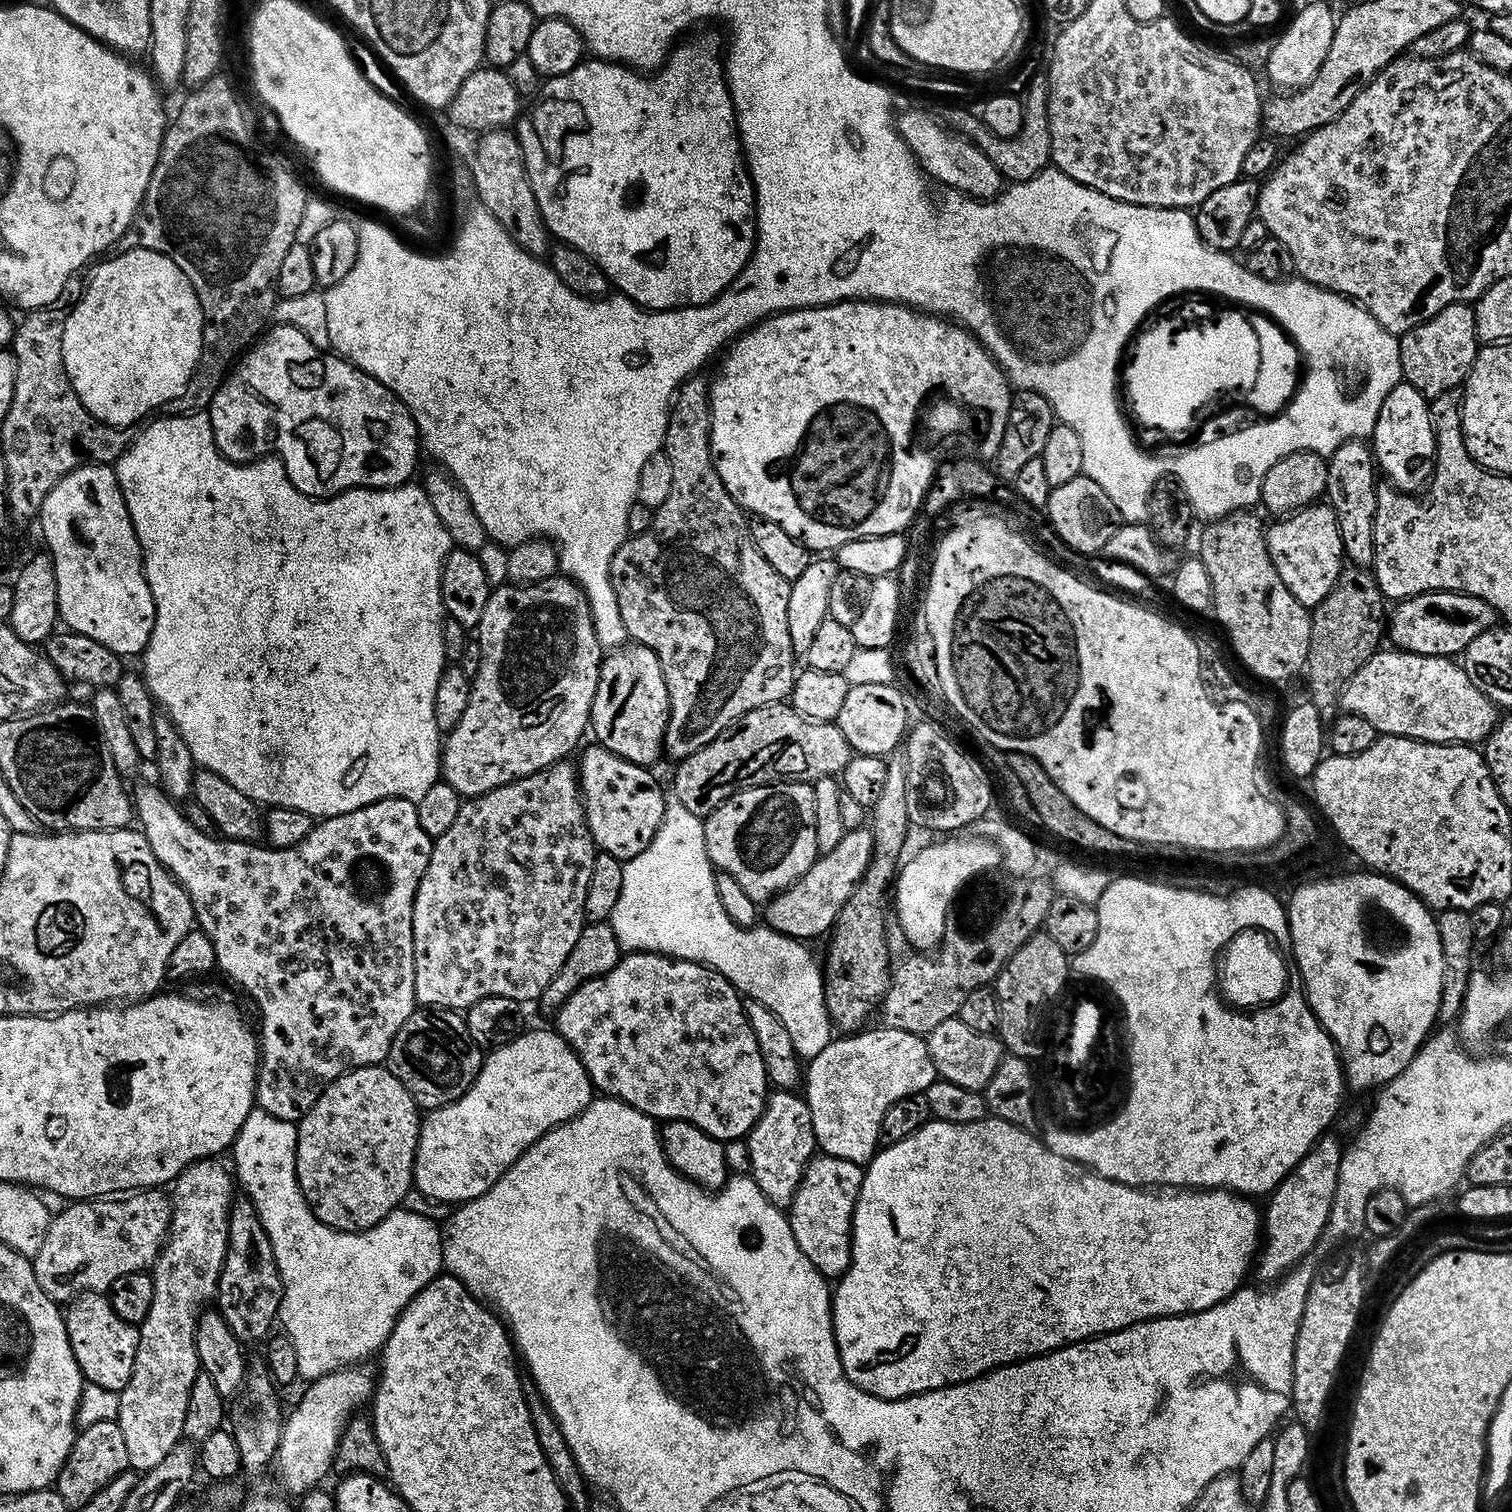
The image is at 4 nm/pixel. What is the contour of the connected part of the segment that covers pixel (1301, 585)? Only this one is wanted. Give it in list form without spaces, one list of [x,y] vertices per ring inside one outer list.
[[[1309,506],[1289,515],[1281,524],[1266,532],[1266,551],[1272,559],[1282,582],[1307,606],[1319,606],[1336,587],[1341,572],[1346,567],[1346,555],[1339,518],[1332,506]]]

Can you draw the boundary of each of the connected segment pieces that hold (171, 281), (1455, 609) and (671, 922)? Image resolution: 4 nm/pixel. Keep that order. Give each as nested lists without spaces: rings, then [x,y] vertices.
[[[136,252],[128,260],[108,258],[104,262],[93,274],[84,301],[63,321],[62,354],[67,355],[68,370],[93,421],[107,420],[128,430],[139,420],[147,421],[155,408],[167,409],[186,393],[203,353],[206,320],[179,263],[168,264],[168,260],[148,256],[148,252]]]
[[[1431,592],[1425,596],[1413,596],[1411,600],[1403,601],[1399,605],[1396,617],[1390,620],[1390,640],[1397,649],[1409,652],[1411,648],[1416,648],[1414,654],[1423,656],[1425,652],[1439,652],[1441,656],[1456,658],[1467,653],[1468,648],[1484,632],[1497,627],[1498,613],[1496,609],[1489,608],[1485,600],[1479,600],[1473,596],[1466,596],[1462,592]]]
[[[679,802],[667,805],[664,822],[656,831],[656,837],[652,839],[650,846],[645,852],[624,864],[622,898],[618,906],[614,906],[610,928],[615,932],[621,949],[629,953],[658,952],[661,956],[672,957],[673,960],[688,960],[713,973],[716,971],[721,981],[728,981],[736,988],[737,993],[741,994],[745,989],[753,989],[753,985],[761,981],[766,972],[772,972],[778,964],[790,964],[792,960],[796,962],[798,958],[804,959],[804,952],[809,947],[806,945],[800,950],[798,945],[802,941],[794,944],[793,936],[781,936],[767,926],[739,928],[728,917],[728,912],[716,893],[716,880],[712,877],[714,864],[704,824],[705,821],[701,817],[687,812]]]

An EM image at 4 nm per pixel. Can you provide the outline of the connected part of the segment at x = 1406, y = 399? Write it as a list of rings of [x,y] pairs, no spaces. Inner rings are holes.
[[[1401,382],[1397,384],[1395,390],[1386,398],[1386,402],[1380,411],[1380,421],[1376,423],[1376,435],[1374,437],[1375,463],[1379,471],[1392,476],[1391,483],[1398,489],[1402,484],[1408,484],[1412,476],[1416,476],[1416,464],[1424,460],[1424,456],[1429,456],[1432,461],[1437,459],[1438,453],[1438,428],[1434,423],[1434,412],[1428,409],[1429,397],[1419,392],[1413,384]]]

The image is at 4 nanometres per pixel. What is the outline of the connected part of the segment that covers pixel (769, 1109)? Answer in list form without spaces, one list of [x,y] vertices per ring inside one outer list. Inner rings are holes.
[[[773,1091],[766,1101],[763,1116],[746,1140],[746,1156],[749,1161],[752,1159],[751,1175],[773,1202],[791,1201],[804,1179],[804,1169],[818,1148],[808,1105],[798,1096],[795,1091]]]

